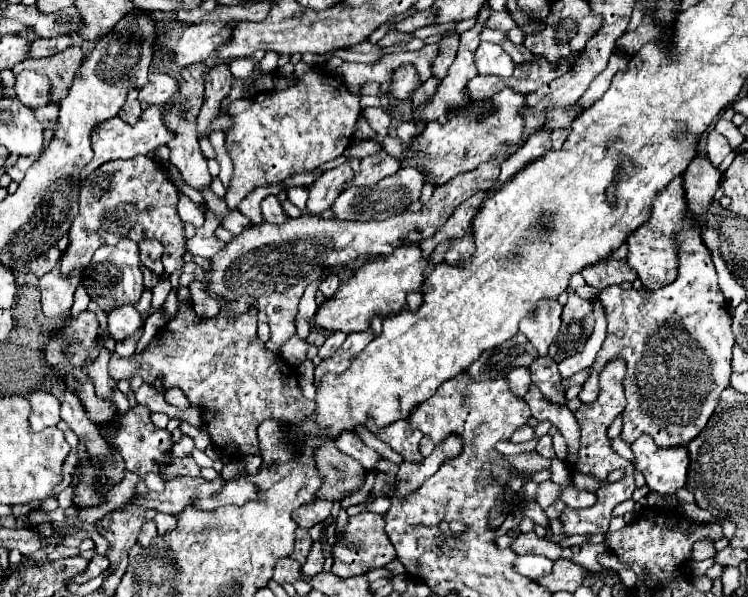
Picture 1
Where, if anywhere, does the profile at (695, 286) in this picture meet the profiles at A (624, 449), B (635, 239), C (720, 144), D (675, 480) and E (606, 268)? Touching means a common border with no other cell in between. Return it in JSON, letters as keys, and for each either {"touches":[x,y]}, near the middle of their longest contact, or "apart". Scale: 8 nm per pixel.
{"A":{"touches":[624,440]},"B":{"touches":[676,261]},"C":{"touches":[710,161]},"D":{"touches":[655,441]},"E":{"touches":[609,285]}}

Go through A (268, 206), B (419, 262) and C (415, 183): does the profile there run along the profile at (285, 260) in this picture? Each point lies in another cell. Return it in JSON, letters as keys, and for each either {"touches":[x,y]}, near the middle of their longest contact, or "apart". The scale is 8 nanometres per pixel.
{"A":{"touches":[277,223]},"B":{"touches":[392,252]},"C":{"touches":[371,219]}}

